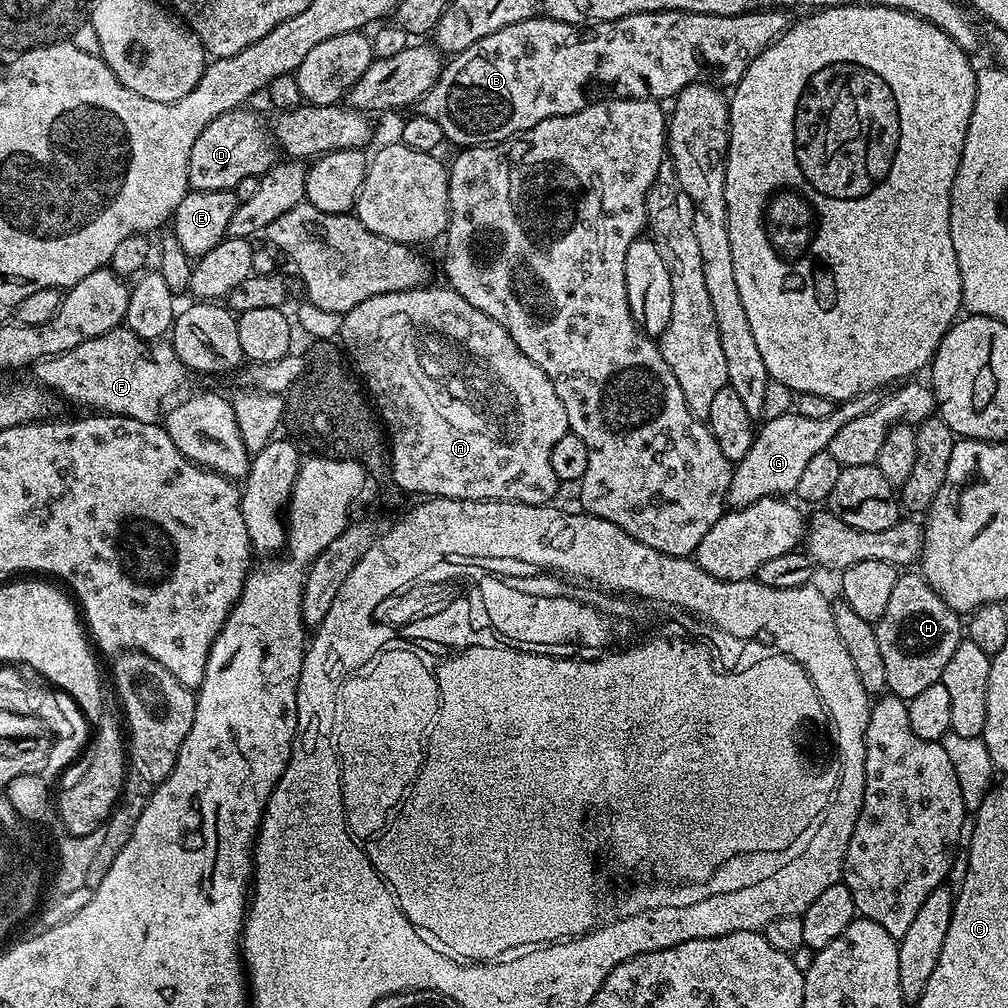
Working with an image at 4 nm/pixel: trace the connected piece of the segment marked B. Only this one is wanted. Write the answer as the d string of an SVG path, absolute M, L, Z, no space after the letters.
M753 10L741 16L715 16L701 12L639 12L594 24L567 24L547 18L533 18L502 26L474 46L455 53L443 65L438 82L418 101L419 115L434 118L442 126L445 141L455 146L498 144L526 134L546 118L578 114L590 103L588 91L601 84L605 93L626 100L671 101L686 86L701 79L700 67L716 68L721 85L735 86L746 74L750 62L790 27L784 10Z

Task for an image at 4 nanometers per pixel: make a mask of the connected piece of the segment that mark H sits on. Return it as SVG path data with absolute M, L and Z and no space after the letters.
M897 575L894 591L886 602L886 614L874 624L878 650L886 665L887 691L907 701L926 690L926 686L940 683L946 662L950 662L950 654L954 654L962 639L961 617L938 598L923 575L915 575Z

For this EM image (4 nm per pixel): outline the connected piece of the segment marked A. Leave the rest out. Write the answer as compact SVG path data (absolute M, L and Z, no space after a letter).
M425 286L423 288L411 288L410 290L398 290L397 292L391 292L390 294L378 294L374 298L366 298L366 302L358 302L358 306L354 306L354 310L343 313L340 321L340 331L338 336L341 341L344 339L344 344L342 343L343 351L346 353L347 359L354 365L355 371L358 373L359 379L362 381L367 395L374 401L375 411L378 413L379 419L382 421L383 427L386 429L386 439L390 445L390 451L392 453L392 481L400 487L401 492L405 494L421 492L421 497L424 498L450 498L451 500L505 500L506 502L522 502L523 504L548 504L549 502L555 501L552 499L556 496L558 481L554 474L554 466L550 466L550 450L554 450L554 445L558 443L558 438L565 436L570 429L568 426L568 419L566 418L566 406L562 406L558 394L554 391L554 382L550 382L550 378L546 378L546 374L542 374L542 370L538 370L538 366L534 366L534 362L530 362L530 358L526 358L526 354L522 354L522 350L518 350L514 338L510 338L508 331L502 326L498 326L498 322L494 322L494 318L490 318L486 314L482 314L482 310L470 306L470 302L466 302L466 298L462 298L462 294L458 294L454 289L447 286L441 286L441 288L432 287L433 286Z

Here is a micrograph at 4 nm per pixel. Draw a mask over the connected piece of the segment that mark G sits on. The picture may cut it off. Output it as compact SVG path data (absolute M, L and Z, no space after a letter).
M875 390L863 392L861 396L855 396L849 400L837 403L827 418L806 418L801 416L799 412L791 410L780 417L765 419L762 423L764 425L761 428L759 425L752 437L750 450L746 450L746 458L735 461L732 477L730 478L730 486L728 487L727 503L733 509L742 509L750 506L752 503L757 503L759 499L766 499L768 497L784 498L789 494L795 493L798 486L798 478L802 478L803 470L810 463L810 458L814 458L814 454L827 450L830 446L830 440L834 438L834 434L838 434L846 422L851 422L854 418L859 418L868 412L872 412L881 400L881 393Z

